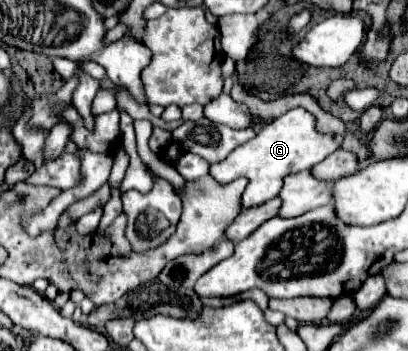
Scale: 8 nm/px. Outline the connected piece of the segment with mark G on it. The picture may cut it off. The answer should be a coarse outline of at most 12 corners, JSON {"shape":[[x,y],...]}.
{"shape":[[294,108],[268,122],[210,176],[248,178],[242,208],[278,196],[282,178],[342,144]]}

